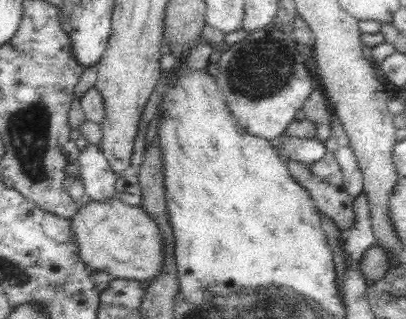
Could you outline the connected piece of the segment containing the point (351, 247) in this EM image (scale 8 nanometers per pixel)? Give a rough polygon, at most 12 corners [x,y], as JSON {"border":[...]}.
{"border":[[367,196],[353,199],[355,225],[346,232],[348,264],[357,267],[375,244]]}

